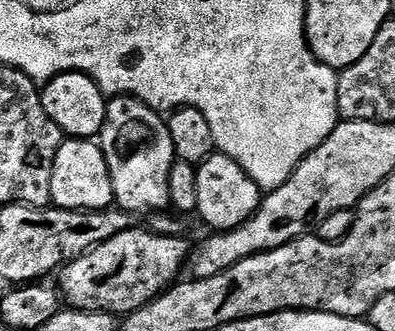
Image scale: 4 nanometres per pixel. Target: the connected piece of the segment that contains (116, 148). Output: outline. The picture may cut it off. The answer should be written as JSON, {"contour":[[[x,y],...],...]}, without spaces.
{"contour":[[[112,96],[107,102],[103,129],[97,137],[113,182],[114,207],[120,212],[154,214],[171,208],[169,170],[177,159],[166,119],[135,96]]]}

